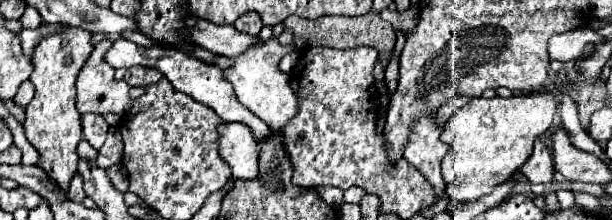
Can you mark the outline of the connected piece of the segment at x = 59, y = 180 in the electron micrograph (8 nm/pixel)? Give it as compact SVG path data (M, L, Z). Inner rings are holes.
M67 27L63 33L43 39L33 53L35 71L31 75L31 83L37 91L33 101L25 109L27 117L23 121L23 127L29 143L39 153L39 161L35 165L41 167L47 177L63 189L63 193L69 191L71 179L77 173L77 145L83 139L81 113L75 107L75 79L81 71L81 65L89 59L91 51L91 33Z

